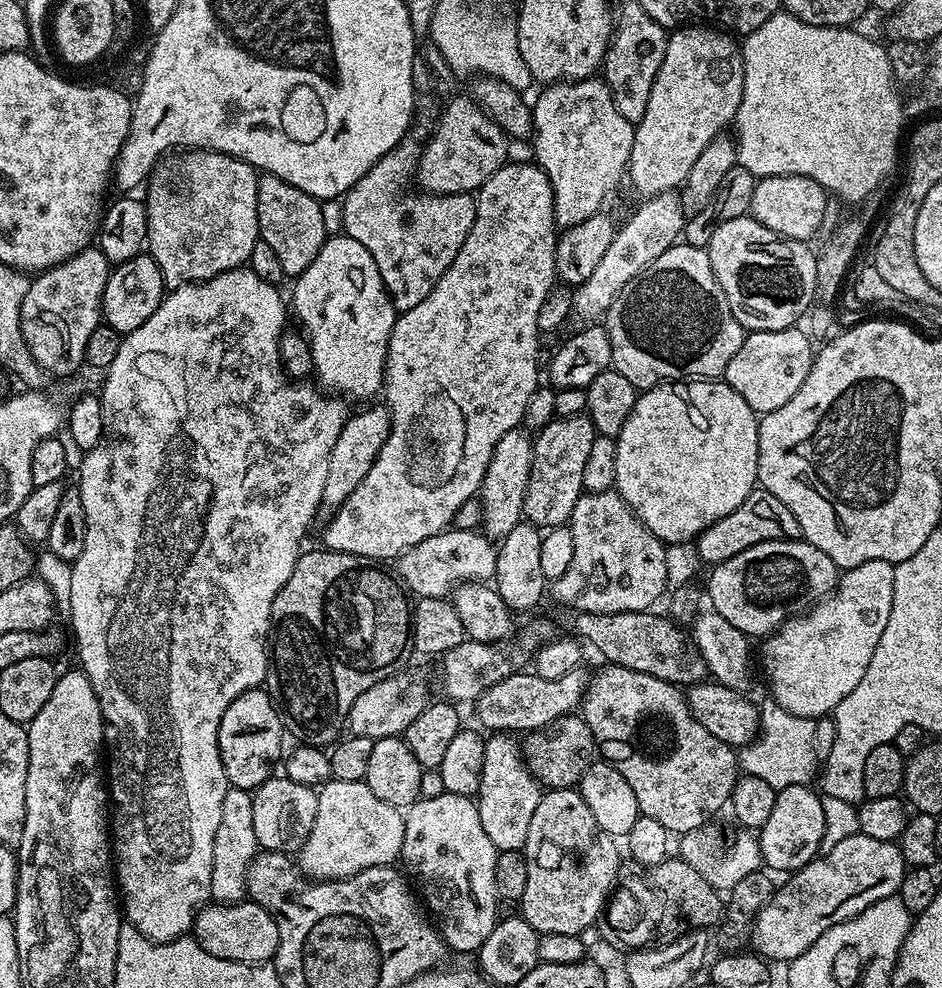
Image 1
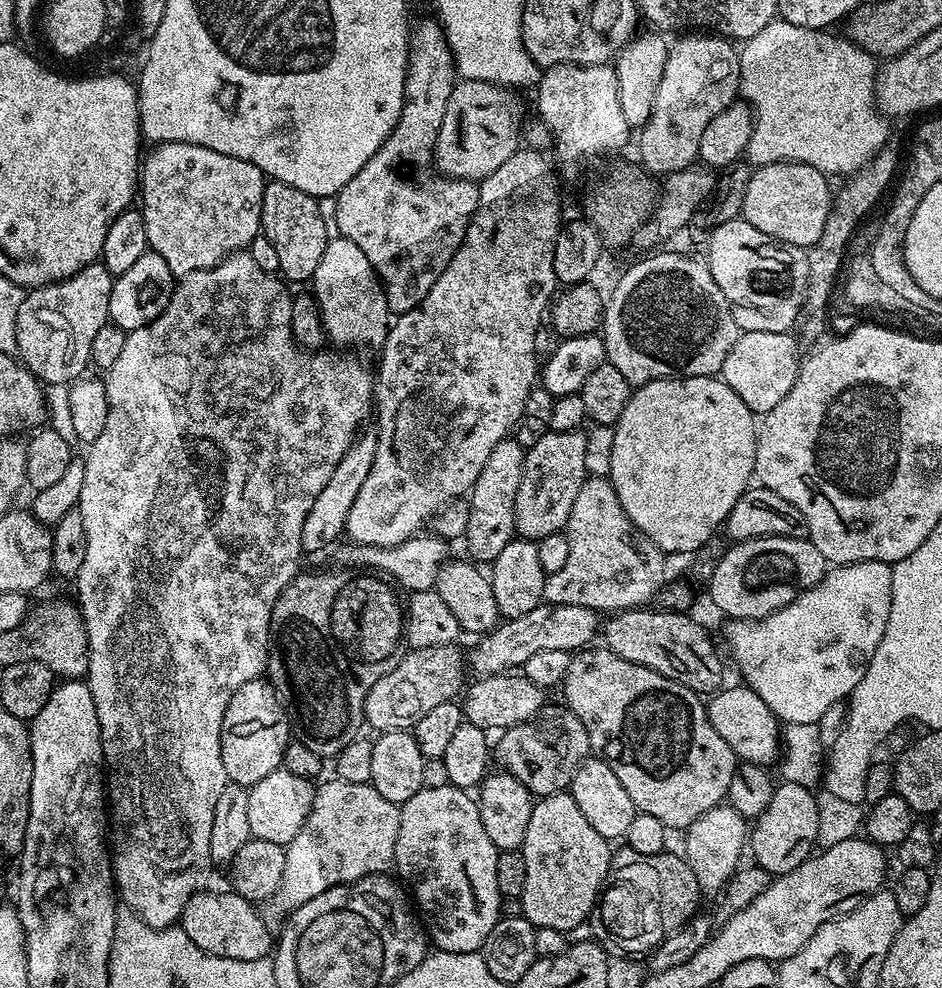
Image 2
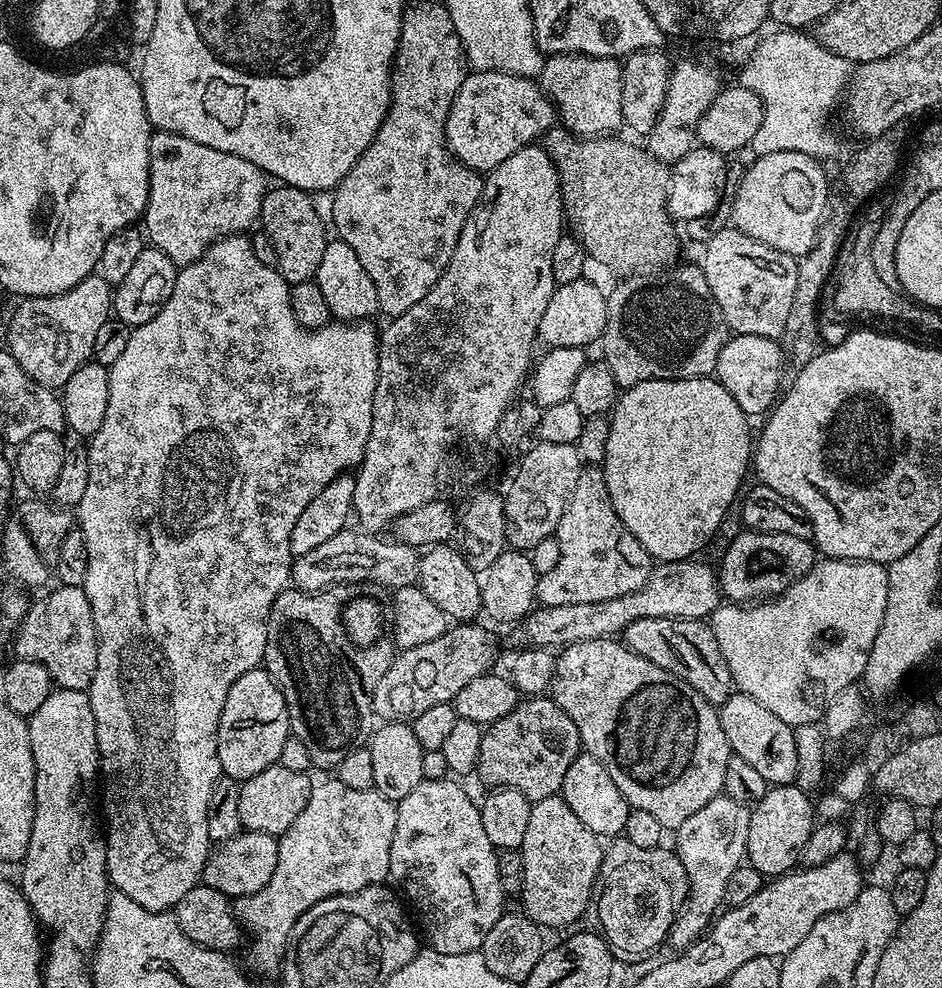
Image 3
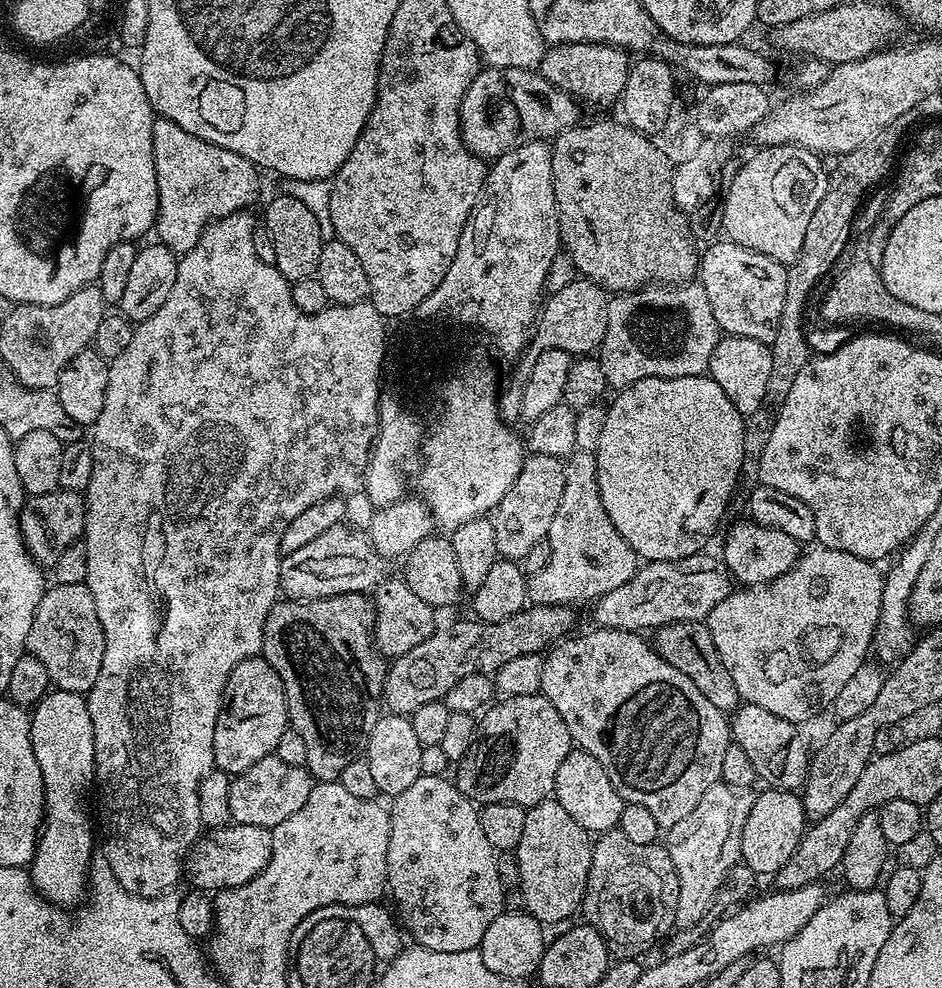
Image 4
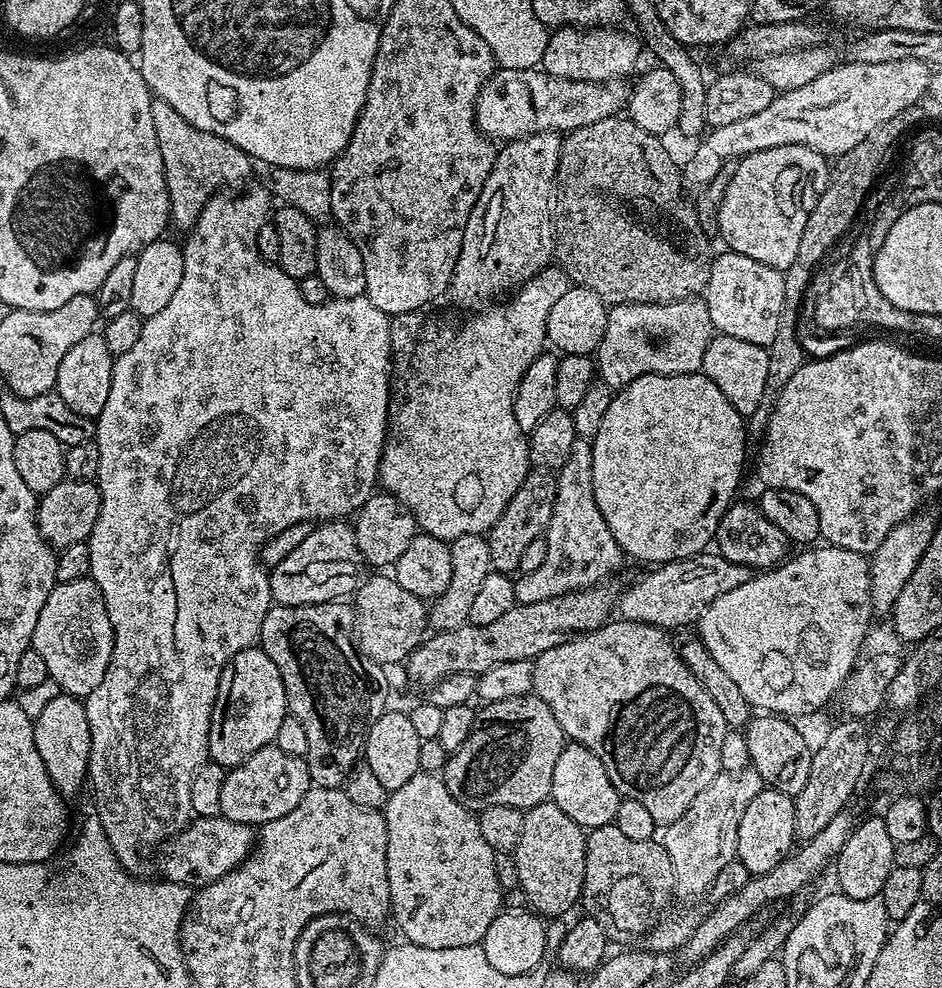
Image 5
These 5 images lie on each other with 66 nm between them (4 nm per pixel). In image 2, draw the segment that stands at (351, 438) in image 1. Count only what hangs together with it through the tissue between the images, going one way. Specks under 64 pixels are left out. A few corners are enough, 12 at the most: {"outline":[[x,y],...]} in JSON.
{"outline":[[376,432],[348,447],[302,522],[305,553],[345,535],[350,506],[374,466]]}

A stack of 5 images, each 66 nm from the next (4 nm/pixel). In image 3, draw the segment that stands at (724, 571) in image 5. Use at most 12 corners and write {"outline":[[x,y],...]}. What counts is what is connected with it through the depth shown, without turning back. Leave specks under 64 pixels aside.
{"outline":[[694,558],[657,565],[638,590],[535,607],[533,647],[621,635],[638,618],[705,619],[719,575]]}

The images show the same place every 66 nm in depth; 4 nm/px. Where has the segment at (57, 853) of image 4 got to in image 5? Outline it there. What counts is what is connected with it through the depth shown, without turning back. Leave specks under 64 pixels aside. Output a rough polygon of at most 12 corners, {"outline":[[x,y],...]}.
{"outline":[[58,694],[35,716],[34,746],[65,798],[85,787],[90,722]]}

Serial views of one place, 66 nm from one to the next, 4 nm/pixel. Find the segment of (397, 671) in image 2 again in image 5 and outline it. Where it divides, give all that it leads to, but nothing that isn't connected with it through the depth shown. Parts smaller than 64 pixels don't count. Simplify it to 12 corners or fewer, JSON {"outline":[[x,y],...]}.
{"outline":[[617,590],[517,604],[490,626],[429,635],[408,680],[431,690],[455,672],[535,661],[608,623]]}

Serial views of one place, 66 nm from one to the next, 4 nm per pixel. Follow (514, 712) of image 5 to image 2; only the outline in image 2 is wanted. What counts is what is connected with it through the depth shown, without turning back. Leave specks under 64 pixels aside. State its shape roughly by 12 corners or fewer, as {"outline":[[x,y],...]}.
{"outline":[[566,706],[503,729],[495,763],[536,798],[565,791],[590,752]]}

